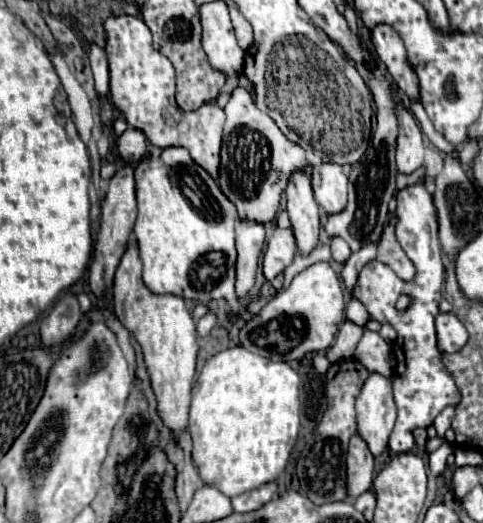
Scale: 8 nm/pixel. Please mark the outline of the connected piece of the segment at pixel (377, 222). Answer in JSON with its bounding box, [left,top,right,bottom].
[325,64,397,252]

